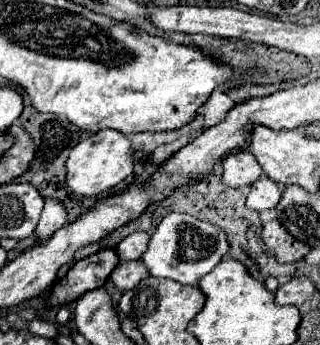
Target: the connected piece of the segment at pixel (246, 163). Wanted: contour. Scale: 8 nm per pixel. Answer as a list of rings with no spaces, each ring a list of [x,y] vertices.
[[[239,150],[223,160],[223,182],[231,188],[241,188],[243,184],[253,184],[263,170],[249,150]]]

